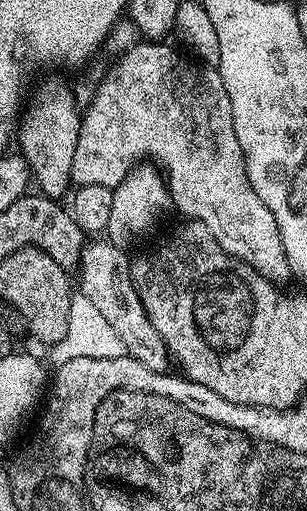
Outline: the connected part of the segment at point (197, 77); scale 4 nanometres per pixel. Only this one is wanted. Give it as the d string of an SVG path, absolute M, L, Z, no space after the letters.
M141 40L137 45L132 46L129 51L112 63L113 66L105 74L105 79L97 86L97 95L89 102L89 107L84 107L83 117L81 120L81 131L79 132L79 140L75 148L75 164L73 165L73 182L77 186L86 186L87 184L103 184L107 187L115 187L119 185L126 176L133 171L134 166L144 163L145 158L150 154L152 161L163 171L164 177L167 179L169 187L169 196L172 205L177 206L177 210L186 219L202 222L204 226L211 232L213 239L226 250L233 258L237 258L240 262L246 264L255 271L256 274L262 274L267 281L274 284L285 284L288 278L291 278L289 261L283 252L283 240L279 236L279 230L275 224L275 218L271 216L271 208L267 208L267 204L263 204L263 200L259 200L259 196L255 192L255 188L251 188L251 180L247 176L247 168L245 167L245 157L239 148L239 140L235 136L233 128L233 117L231 116L231 104L229 97L223 93L216 85L212 86L195 67L184 53L176 54L169 46L161 46L157 40Z

